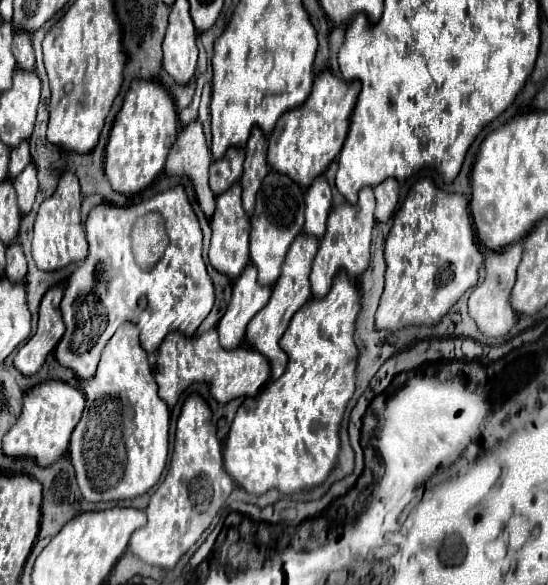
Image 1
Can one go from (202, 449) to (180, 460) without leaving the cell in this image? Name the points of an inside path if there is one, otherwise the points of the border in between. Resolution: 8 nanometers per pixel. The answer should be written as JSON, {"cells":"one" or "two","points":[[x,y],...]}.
{"cells":"one","points":[[180,456]]}

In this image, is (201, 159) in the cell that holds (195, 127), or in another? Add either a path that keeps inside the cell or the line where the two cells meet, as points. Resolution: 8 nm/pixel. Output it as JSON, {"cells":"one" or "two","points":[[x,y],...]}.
{"cells":"one","points":[[199,143]]}

